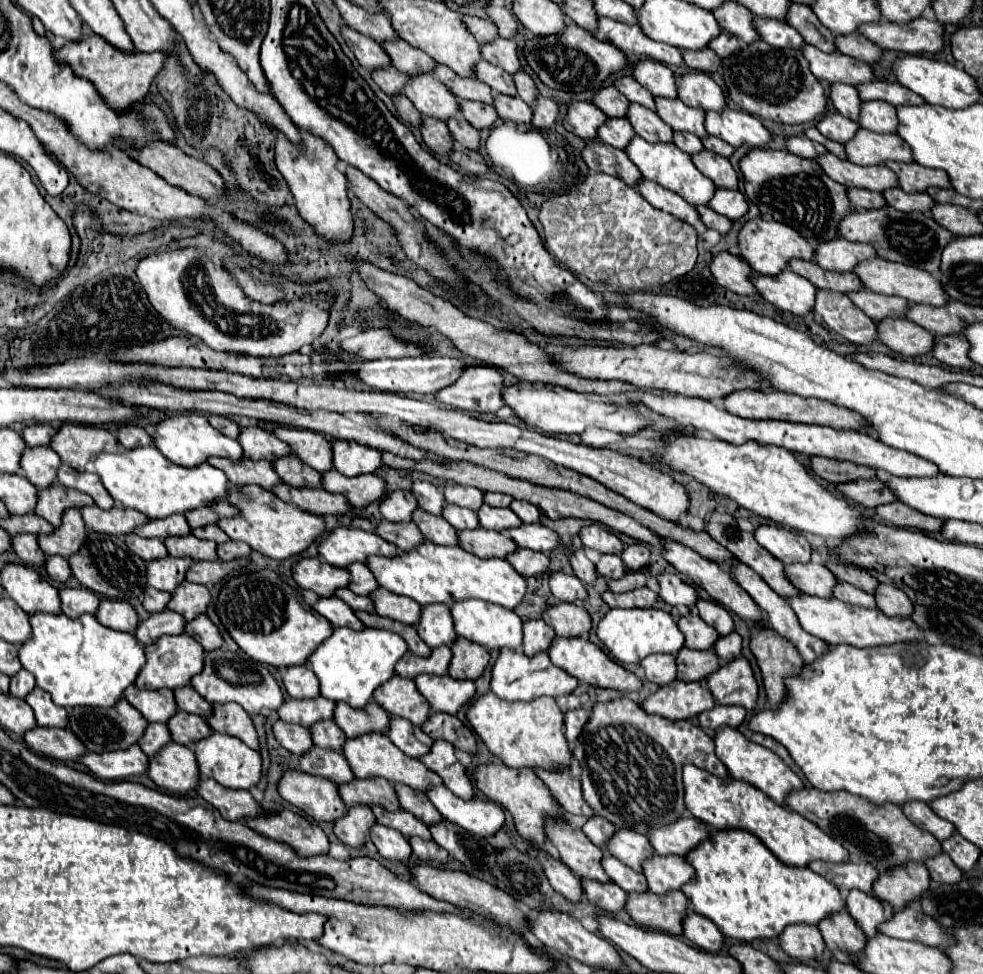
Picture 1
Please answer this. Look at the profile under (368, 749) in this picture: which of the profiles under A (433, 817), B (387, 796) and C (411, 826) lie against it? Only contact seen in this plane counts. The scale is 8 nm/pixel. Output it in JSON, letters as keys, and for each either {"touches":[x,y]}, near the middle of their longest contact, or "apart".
{"A":{"touches":[409,786]},"B":{"touches":[374,775]},"C":"apart"}

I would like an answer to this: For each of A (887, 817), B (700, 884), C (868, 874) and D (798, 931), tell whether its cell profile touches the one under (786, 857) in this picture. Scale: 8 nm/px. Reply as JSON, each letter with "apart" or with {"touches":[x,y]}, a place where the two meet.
{"A":{"touches":[820,828]},"B":{"touches":[763,844]},"C":{"touches":[827,861]},"D":"apart"}

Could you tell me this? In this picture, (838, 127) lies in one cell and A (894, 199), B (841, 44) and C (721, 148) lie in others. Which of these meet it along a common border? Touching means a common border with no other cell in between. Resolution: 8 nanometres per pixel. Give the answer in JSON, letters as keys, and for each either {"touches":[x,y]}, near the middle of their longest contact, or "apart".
{"A":"apart","B":"apart","C":"apart"}

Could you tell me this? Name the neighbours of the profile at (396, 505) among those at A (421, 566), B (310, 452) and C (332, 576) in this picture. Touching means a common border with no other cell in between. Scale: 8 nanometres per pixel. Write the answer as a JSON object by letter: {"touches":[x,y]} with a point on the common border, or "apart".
{"A":"apart","B":"apart","C":"apart"}

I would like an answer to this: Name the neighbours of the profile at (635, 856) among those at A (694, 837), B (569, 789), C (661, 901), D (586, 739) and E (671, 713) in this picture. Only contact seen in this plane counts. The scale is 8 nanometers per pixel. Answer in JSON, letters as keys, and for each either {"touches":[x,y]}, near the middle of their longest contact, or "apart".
{"A":{"touches":[650,844]},"B":"apart","C":"apart","D":{"touches":[632,830]},"E":"apart"}

